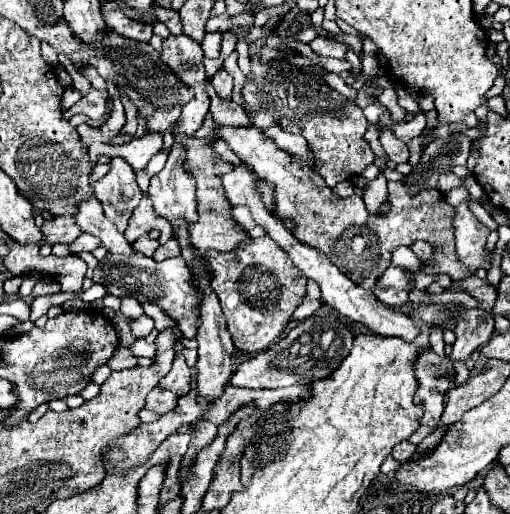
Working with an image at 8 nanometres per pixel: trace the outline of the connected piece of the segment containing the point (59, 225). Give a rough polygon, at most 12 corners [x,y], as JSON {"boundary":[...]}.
{"boundary":[[72,217],[44,221],[48,245],[72,243],[82,233]]}

